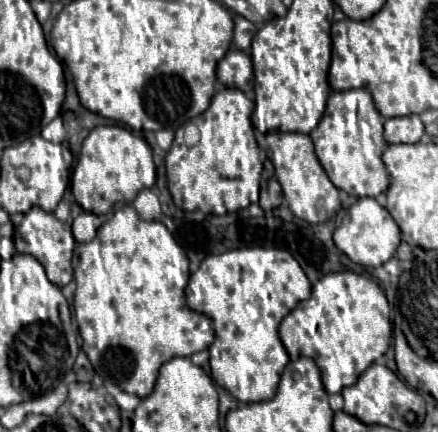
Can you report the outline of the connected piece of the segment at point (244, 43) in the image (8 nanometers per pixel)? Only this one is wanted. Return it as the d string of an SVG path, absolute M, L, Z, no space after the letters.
M237 16L235 18L235 34L233 34L233 44L237 46L237 50L247 52L251 48L251 40L253 40L255 32L257 32L257 28L253 22Z

